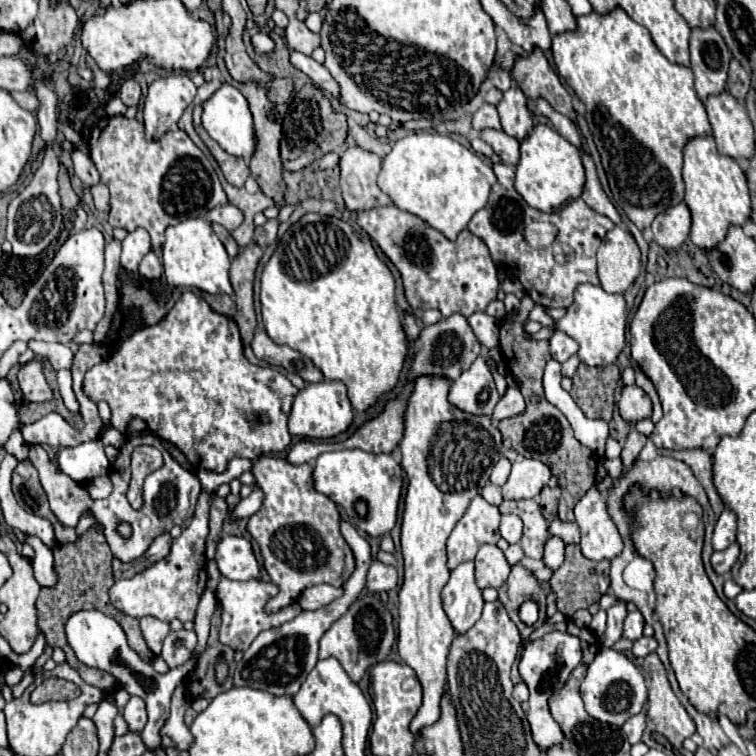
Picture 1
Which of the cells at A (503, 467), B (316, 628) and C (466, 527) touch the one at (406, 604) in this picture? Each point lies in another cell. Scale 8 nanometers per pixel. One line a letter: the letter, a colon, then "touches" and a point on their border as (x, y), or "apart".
A: touches (492, 468)
B: apart
C: touches (453, 528)

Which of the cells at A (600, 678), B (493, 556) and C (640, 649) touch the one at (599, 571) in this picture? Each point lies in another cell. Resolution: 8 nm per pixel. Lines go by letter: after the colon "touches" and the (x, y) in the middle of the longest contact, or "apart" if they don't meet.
A: apart
B: apart
C: apart

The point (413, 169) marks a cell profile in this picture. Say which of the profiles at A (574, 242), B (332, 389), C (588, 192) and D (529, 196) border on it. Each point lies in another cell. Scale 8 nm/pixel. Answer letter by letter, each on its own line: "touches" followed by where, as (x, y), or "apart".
A: touches (488, 196)
B: apart
C: apart
D: apart

